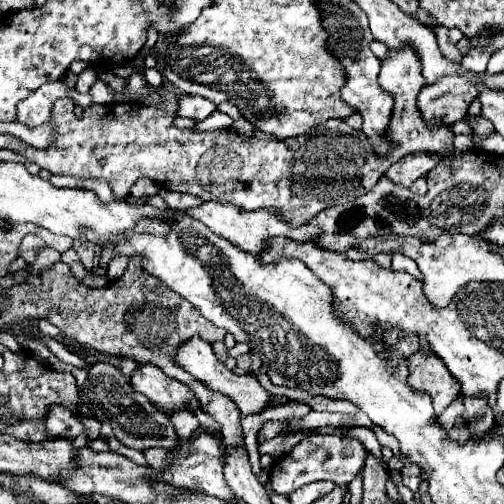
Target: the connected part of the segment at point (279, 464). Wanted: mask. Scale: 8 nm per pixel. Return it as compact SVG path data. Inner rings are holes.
M308 435L290 453L272 463L270 485L280 495L290 495L298 487L312 481L332 481L334 485L348 485L360 473L364 459L366 459L364 445L354 437Z

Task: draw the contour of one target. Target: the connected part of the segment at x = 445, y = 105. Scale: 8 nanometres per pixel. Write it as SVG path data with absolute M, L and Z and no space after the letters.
M446 77L436 85L426 85L416 103L426 123L452 125L464 119L468 105L476 95L478 91L470 81L462 77Z

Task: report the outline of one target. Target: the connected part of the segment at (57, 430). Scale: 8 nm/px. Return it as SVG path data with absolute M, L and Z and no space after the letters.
M52 405L48 415L44 417L44 429L50 437L68 437L68 439L76 439L80 435L86 433L86 427L76 419L76 415L72 415L72 411L68 411L62 405Z

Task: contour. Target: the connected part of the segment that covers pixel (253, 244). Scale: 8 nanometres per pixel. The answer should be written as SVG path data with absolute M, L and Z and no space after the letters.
M202 203L198 209L188 209L188 211L182 211L182 215L188 215L200 223L204 223L210 231L214 231L216 235L228 239L230 243L238 245L240 249L248 251L248 253L260 253L264 249L264 241L270 239L270 237L290 237L294 241L310 241L314 239L320 229L316 227L310 227L310 225L302 225L298 229L292 229L288 227L280 217L276 217L274 211L270 209L256 209L256 211L248 211L248 213L240 213L234 205L220 205L220 203Z

